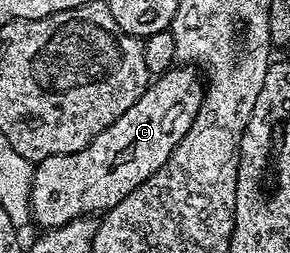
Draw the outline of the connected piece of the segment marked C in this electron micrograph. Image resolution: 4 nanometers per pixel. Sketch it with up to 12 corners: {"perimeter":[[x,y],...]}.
{"perimeter":[[174,65],[87,148],[33,168],[45,230],[131,196],[205,99]]}

